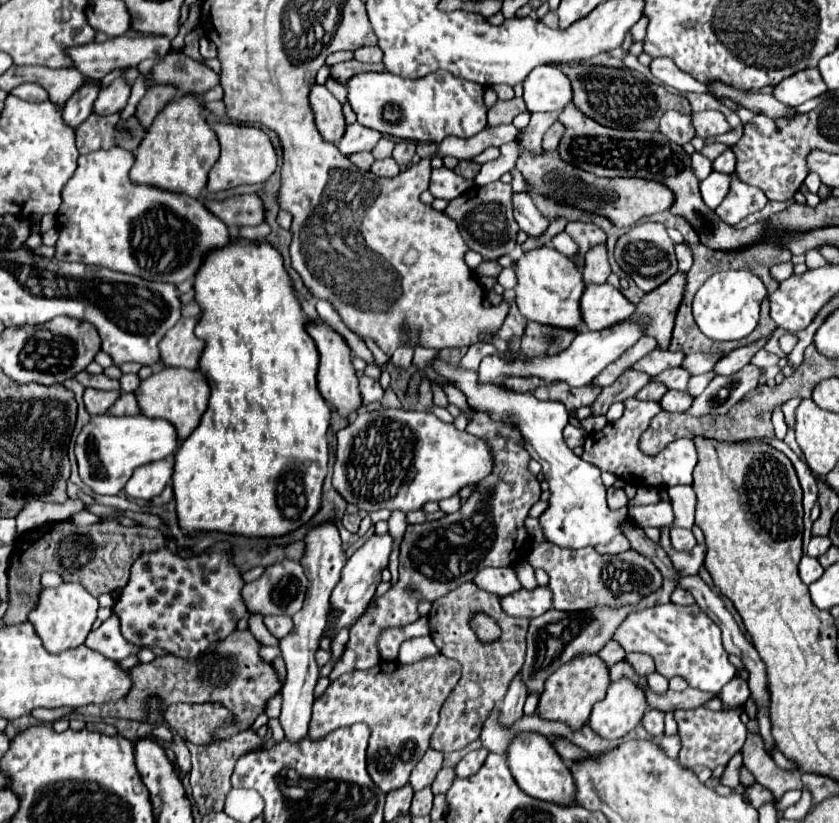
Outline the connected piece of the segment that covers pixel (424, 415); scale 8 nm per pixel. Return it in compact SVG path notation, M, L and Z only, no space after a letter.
M378 409L360 413L348 427L338 431L336 445L336 465L332 475L332 485L340 495L358 505L364 511L378 509L400 509L400 511L418 511L426 501L440 501L452 495L466 485L480 483L494 469L494 459L490 445L484 439L476 439L468 431L458 431L452 423L440 421L430 411L404 411L404 409Z

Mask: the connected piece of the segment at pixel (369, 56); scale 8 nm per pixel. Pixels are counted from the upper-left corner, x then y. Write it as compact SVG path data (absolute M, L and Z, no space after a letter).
M372 45L372 47L360 47L354 51L354 59L358 61L364 61L364 63L380 63L384 57L382 49L378 45Z

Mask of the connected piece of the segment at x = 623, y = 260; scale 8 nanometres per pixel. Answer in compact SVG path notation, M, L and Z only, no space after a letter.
M642 223L624 233L614 247L614 259L634 279L634 283L642 291L654 291L664 281L668 281L678 271L678 259L674 253L674 241L668 237L666 227L662 223Z

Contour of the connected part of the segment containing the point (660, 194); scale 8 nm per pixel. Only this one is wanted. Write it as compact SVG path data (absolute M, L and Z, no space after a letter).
M522 151L516 163L516 169L524 175L528 193L536 193L560 205L570 205L580 211L596 213L610 219L616 227L632 227L638 219L660 213L670 209L674 203L674 193L662 185L648 179L634 179L634 177L616 177L616 179L602 179L574 167L572 163L562 163L558 151L542 151L542 155L532 155L530 151Z

